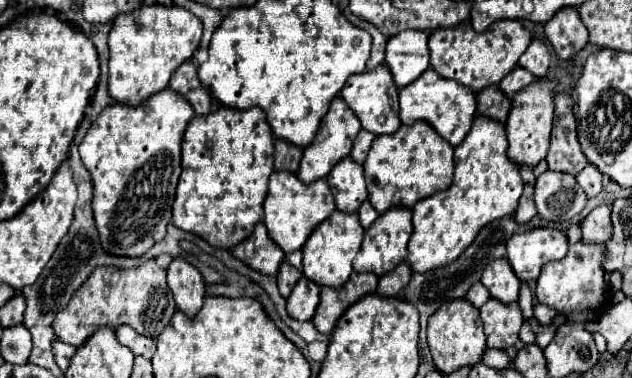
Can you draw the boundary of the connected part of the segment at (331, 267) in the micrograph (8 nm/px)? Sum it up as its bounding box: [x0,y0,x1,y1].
[303,211,363,287]

